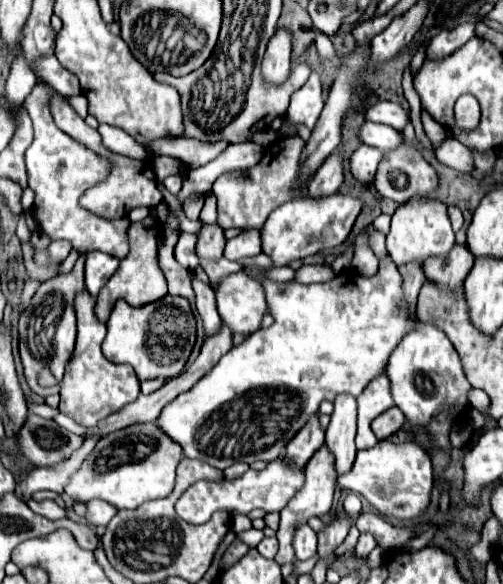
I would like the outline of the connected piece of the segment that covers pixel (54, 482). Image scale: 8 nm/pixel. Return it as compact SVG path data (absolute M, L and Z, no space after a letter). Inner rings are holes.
M90 437L84 441L84 445L80 447L80 451L74 453L72 459L64 461L62 465L56 465L54 469L46 469L46 467L38 467L34 469L18 487L16 487L16 497L24 503L30 501L30 495L34 491L40 491L40 489L48 489L48 491L54 491L58 495L64 493L64 487L70 483L70 477L80 469L82 461L90 455L90 451L96 447L96 443L100 441L100 437Z

